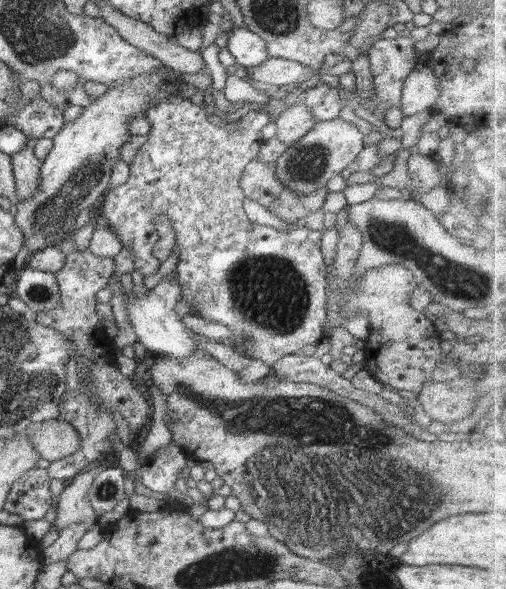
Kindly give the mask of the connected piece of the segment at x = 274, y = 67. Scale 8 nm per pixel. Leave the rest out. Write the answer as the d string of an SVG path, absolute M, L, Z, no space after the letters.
M269 58L265 64L257 66L257 68L246 68L251 77L251 85L256 87L259 83L277 86L291 86L293 84L300 84L308 79L315 79L315 74L309 67L287 61L284 59Z

